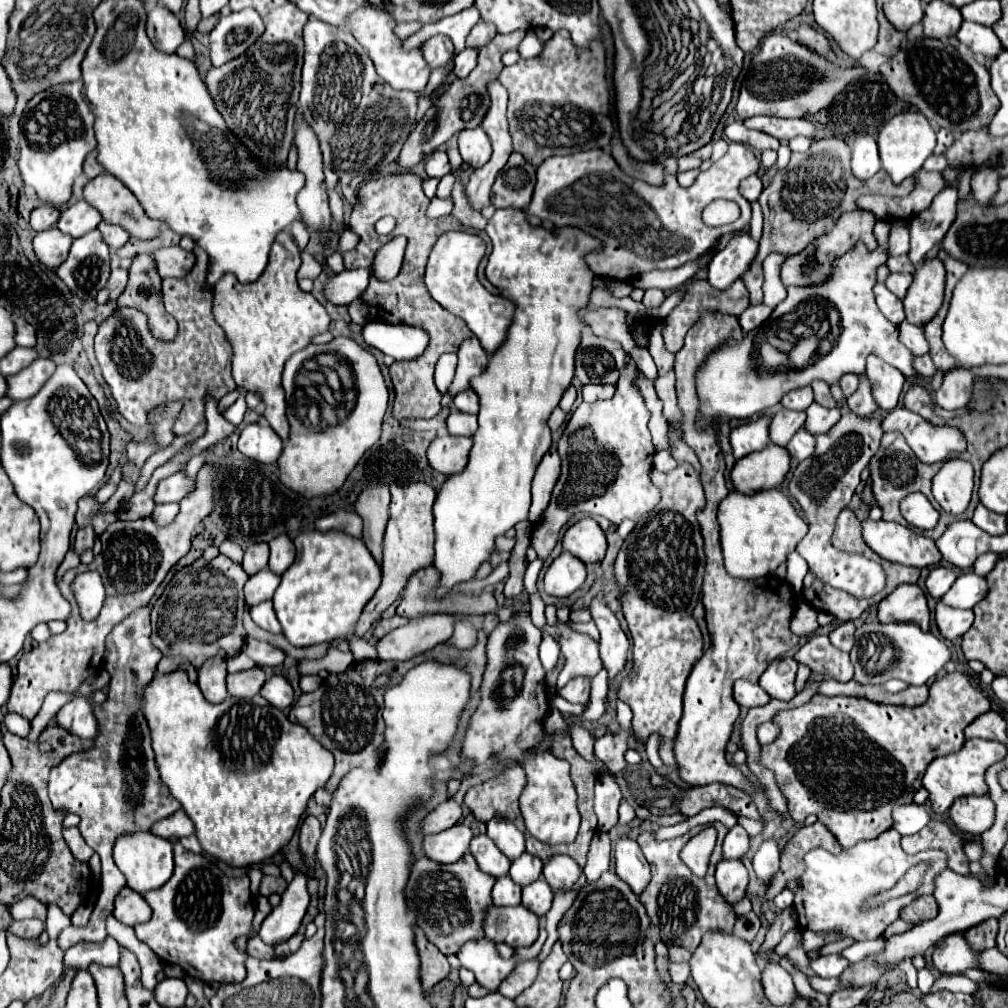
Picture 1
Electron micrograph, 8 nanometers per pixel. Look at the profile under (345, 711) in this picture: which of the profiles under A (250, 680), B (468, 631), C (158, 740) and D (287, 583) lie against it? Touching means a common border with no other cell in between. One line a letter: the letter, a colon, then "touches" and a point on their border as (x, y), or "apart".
A: apart
B: touches (454, 646)
C: touches (320, 744)
D: touches (365, 660)

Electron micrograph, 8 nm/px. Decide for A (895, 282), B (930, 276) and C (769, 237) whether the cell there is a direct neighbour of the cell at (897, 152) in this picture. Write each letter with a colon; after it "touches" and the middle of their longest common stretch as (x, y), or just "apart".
A: apart
B: apart
C: touches (892, 179)

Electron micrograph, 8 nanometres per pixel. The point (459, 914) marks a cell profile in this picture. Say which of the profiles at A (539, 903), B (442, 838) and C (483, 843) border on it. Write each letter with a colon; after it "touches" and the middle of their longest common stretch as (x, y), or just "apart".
A: apart
B: touches (443, 862)
C: touches (480, 868)

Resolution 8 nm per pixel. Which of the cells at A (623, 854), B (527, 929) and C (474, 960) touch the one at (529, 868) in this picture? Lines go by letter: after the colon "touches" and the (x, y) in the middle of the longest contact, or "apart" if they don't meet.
A: apart
B: apart
C: apart

